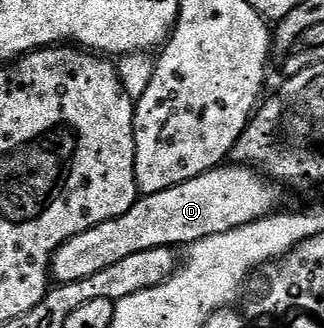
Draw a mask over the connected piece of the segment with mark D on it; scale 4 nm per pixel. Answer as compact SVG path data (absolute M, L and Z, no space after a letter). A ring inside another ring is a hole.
M224 164L193 180L185 180L185 184L165 188L165 192L142 195L135 201L133 208L125 212L125 216L117 216L105 224L97 224L58 246L55 253L51 255L51 278L59 284L85 280L101 272L101 268L109 268L109 264L117 264L117 260L125 260L125 256L133 256L137 252L146 250L156 250L162 246L187 248L193 242L200 242L209 236L217 236L221 232L229 232L239 226L256 222L259 218L268 217L278 207L275 206L279 202L278 189L280 190L278 185L272 184L260 171L250 165Z

